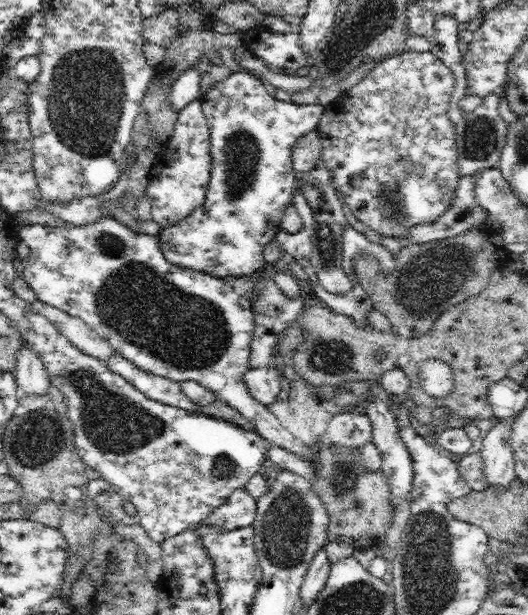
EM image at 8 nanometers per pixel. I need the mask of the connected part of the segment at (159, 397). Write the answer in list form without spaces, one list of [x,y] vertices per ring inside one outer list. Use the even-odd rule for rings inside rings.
[[[114,352],[114,355],[110,356],[106,362],[110,371],[122,376],[147,397],[166,405],[181,407],[186,411],[199,411],[199,406],[183,392],[179,382],[144,371],[119,352]]]

